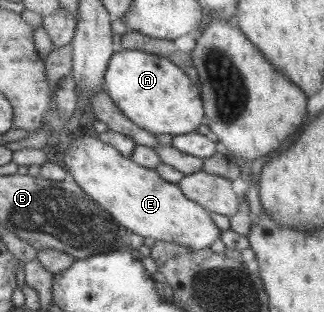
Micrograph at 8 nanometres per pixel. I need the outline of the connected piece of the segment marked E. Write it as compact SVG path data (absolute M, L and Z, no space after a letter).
M85 130L71 140L63 161L80 188L129 232L196 250L210 248L214 241L222 239L222 231L210 217L211 212L186 197L178 184L166 181L155 169L136 163L92 131Z

